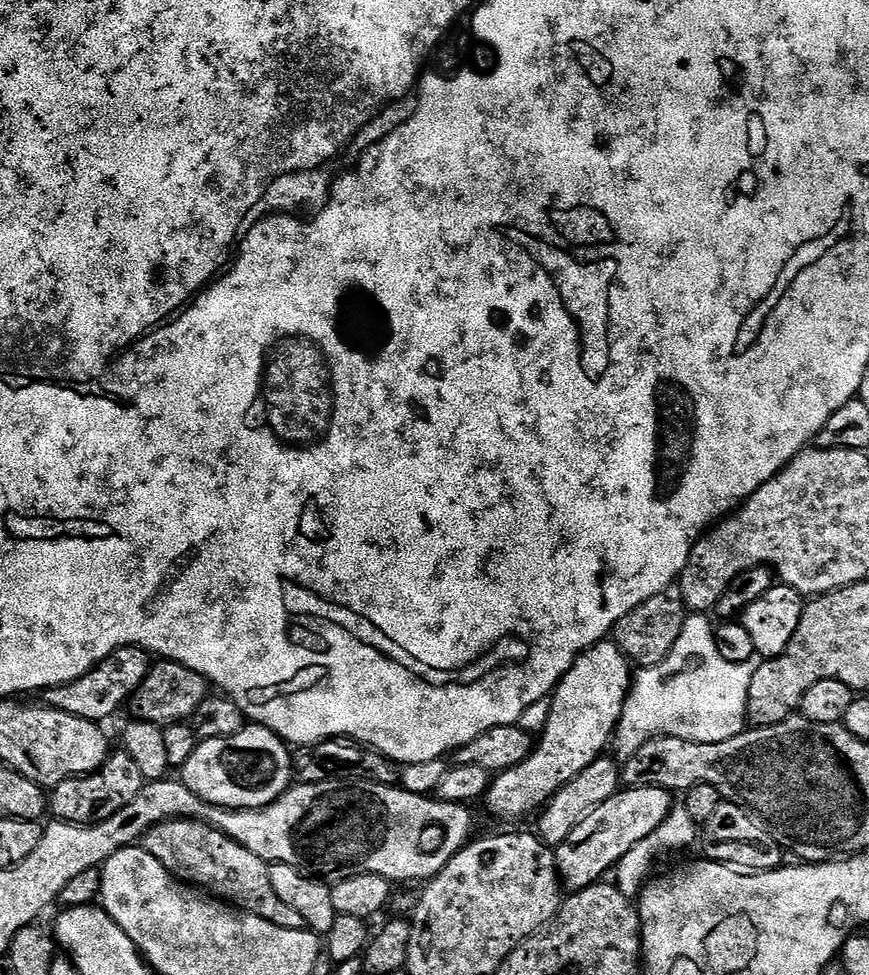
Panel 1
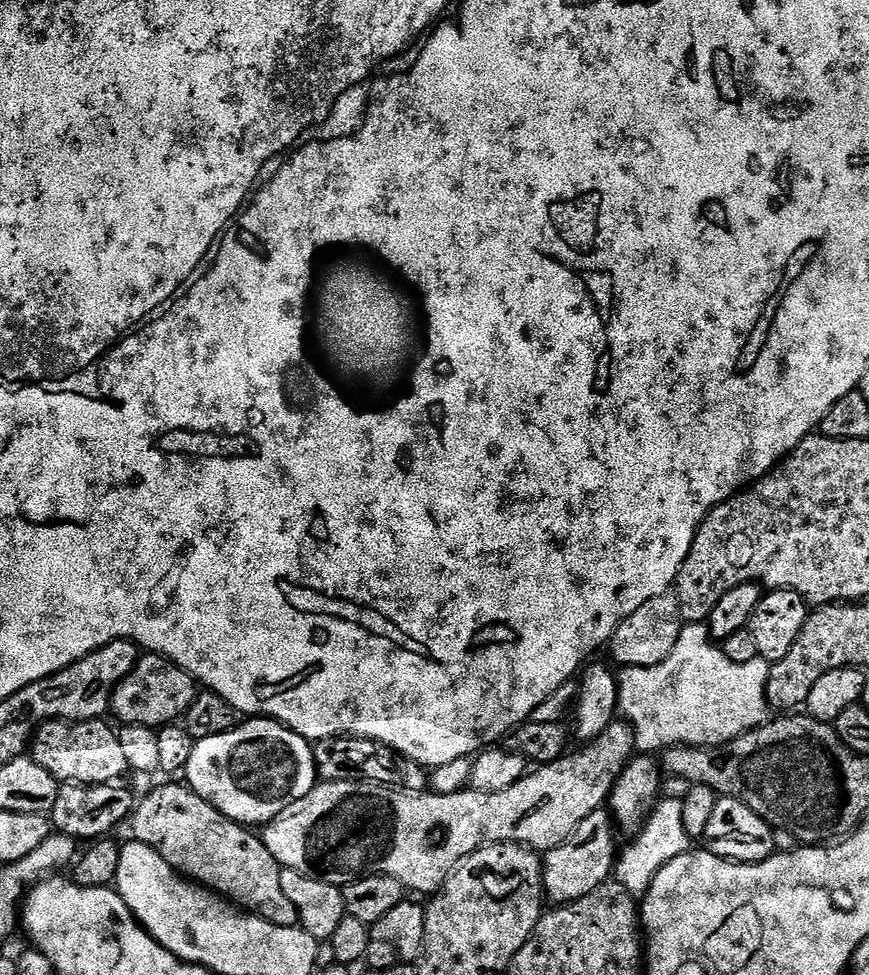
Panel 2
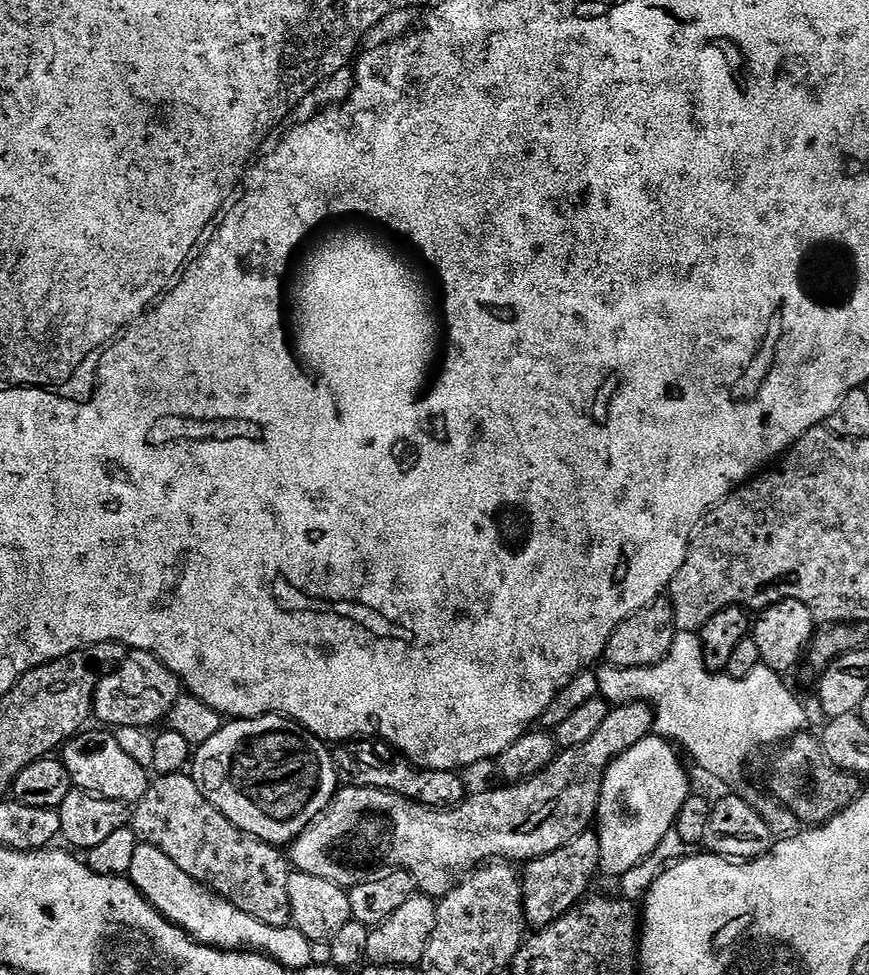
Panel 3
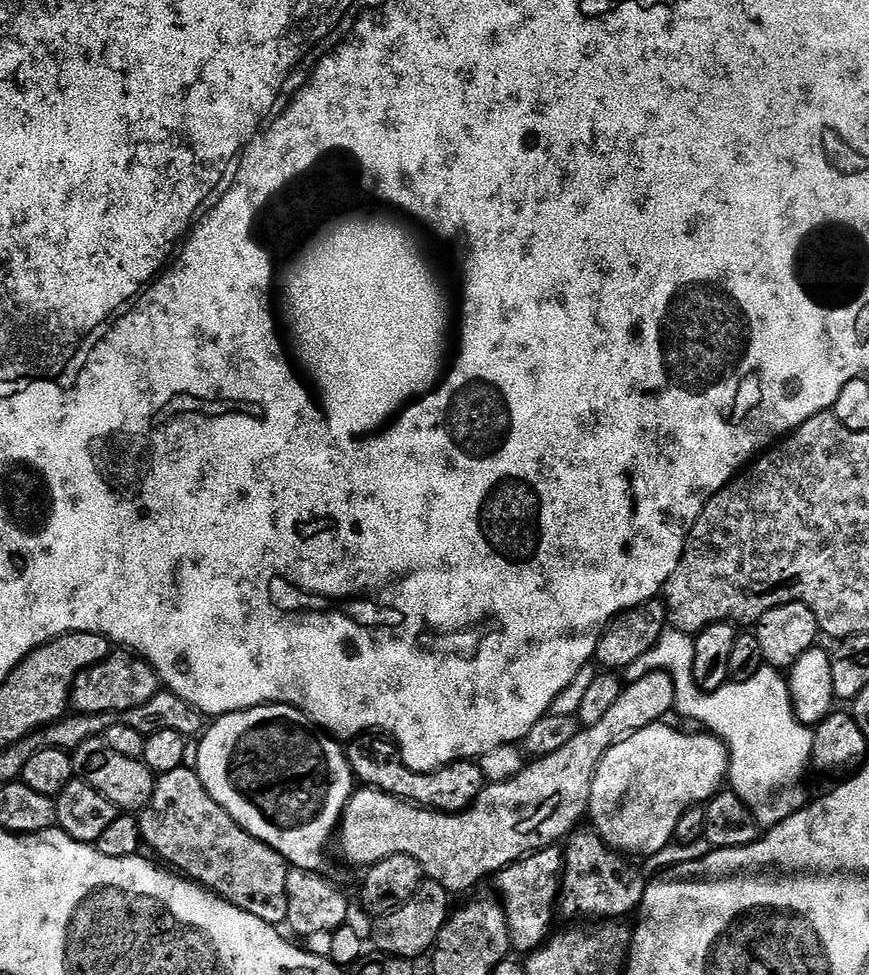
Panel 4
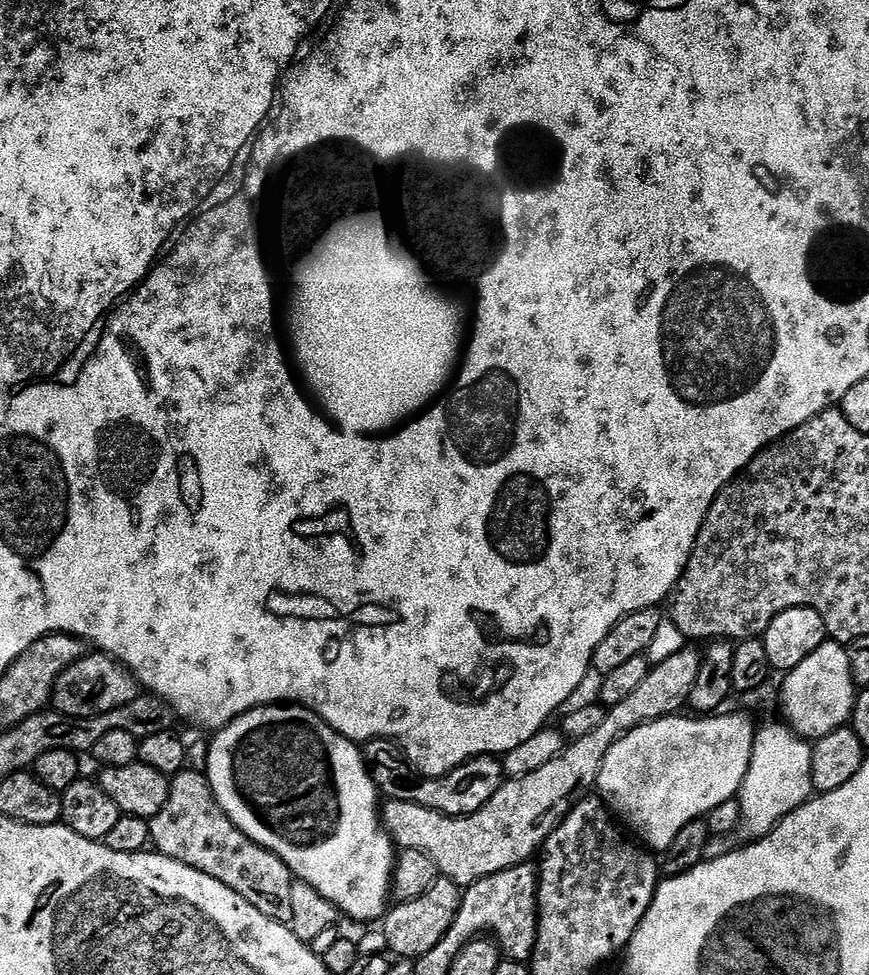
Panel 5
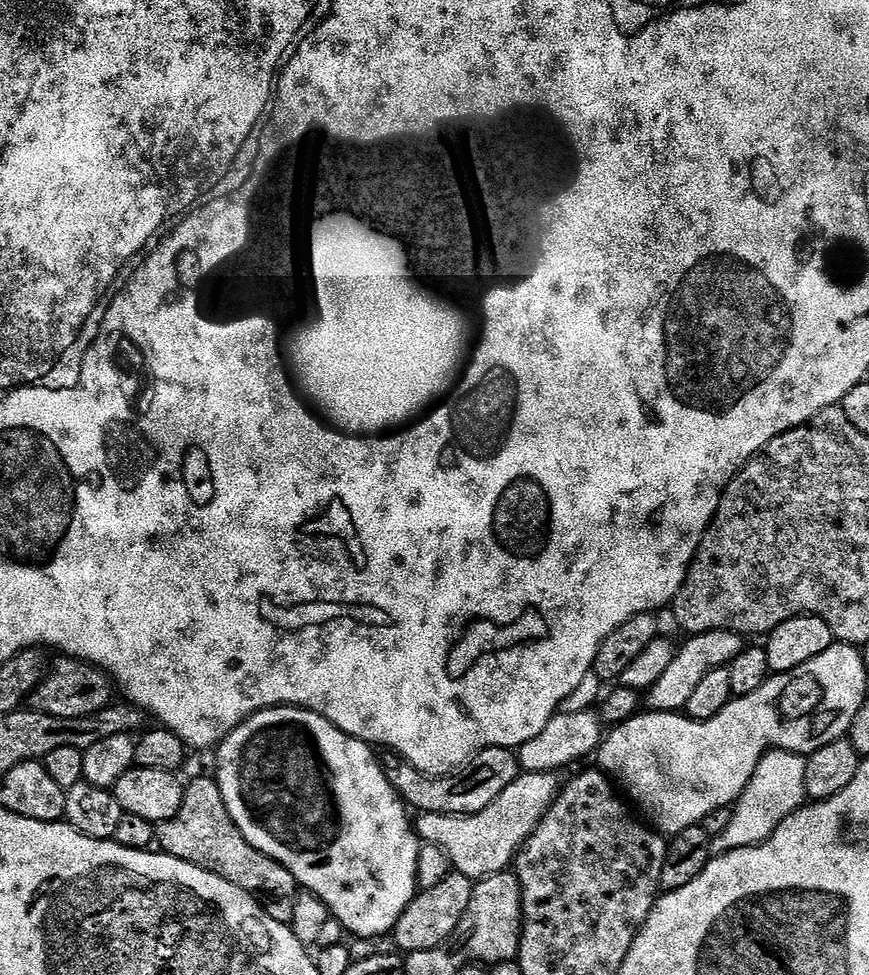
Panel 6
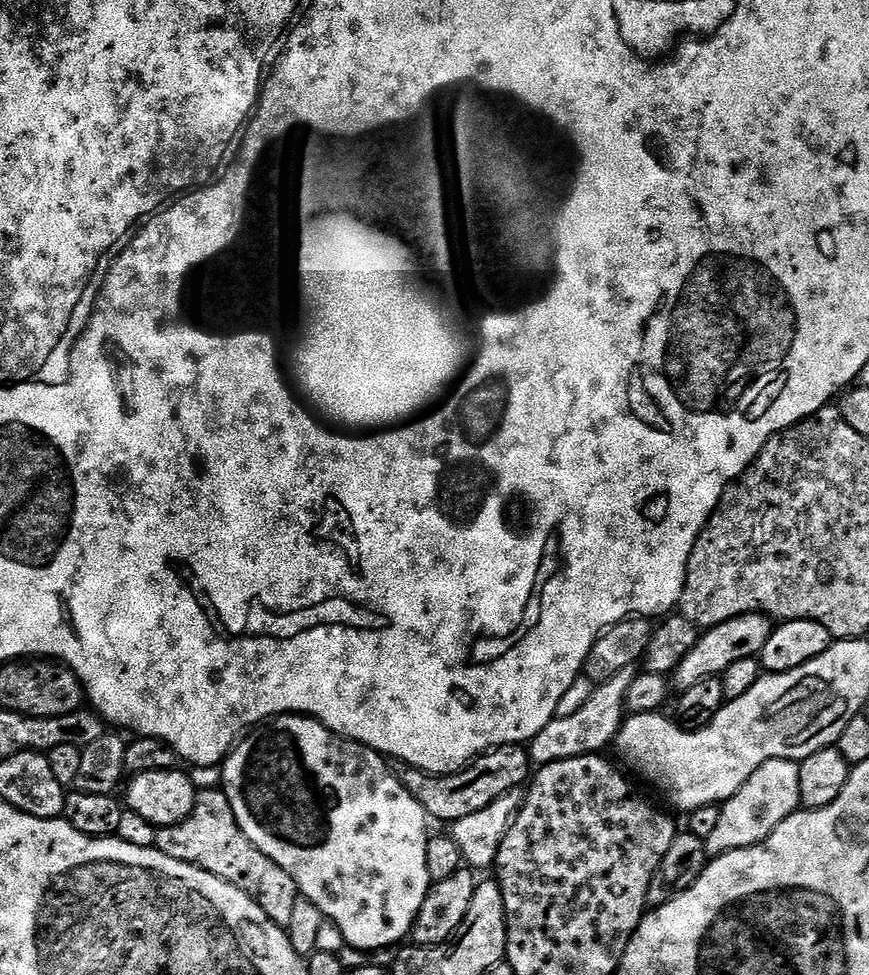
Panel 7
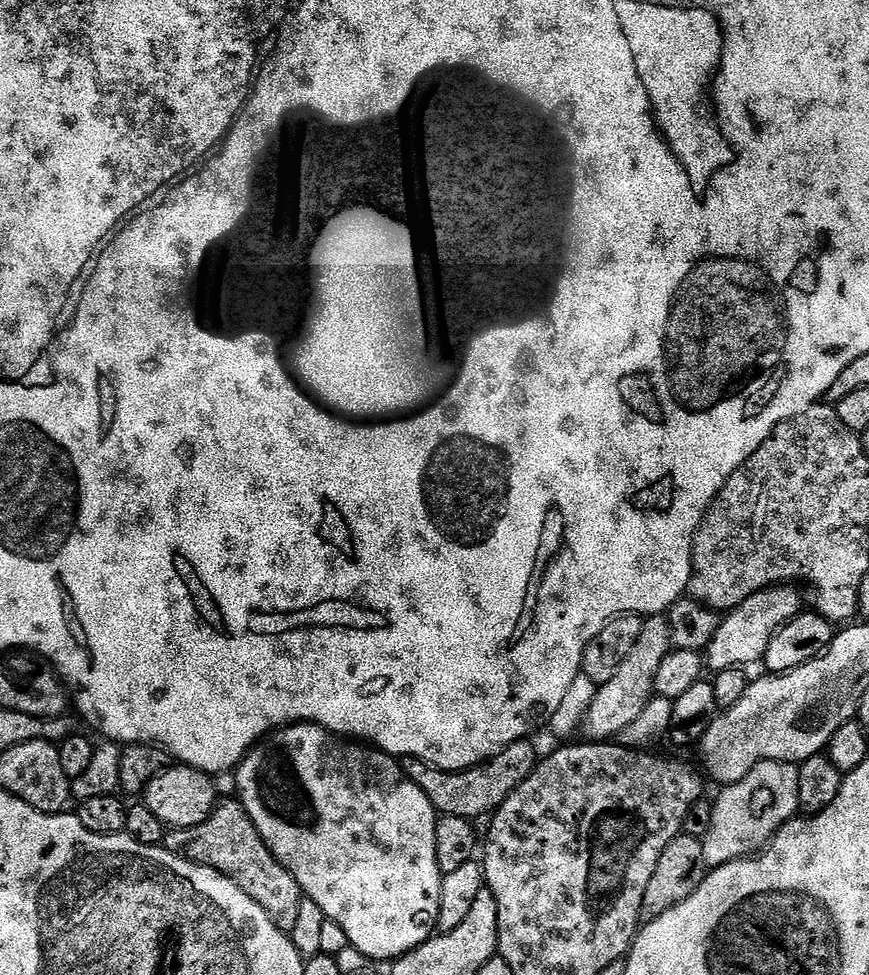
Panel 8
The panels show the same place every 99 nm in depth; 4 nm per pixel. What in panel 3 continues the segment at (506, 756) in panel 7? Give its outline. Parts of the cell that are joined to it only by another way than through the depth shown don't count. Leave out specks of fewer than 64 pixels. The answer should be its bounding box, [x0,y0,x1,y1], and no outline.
[331,738,464,808]

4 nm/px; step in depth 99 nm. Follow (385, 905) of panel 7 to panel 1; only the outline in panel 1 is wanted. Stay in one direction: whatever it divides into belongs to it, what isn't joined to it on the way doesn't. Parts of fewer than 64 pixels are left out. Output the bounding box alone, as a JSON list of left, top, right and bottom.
[182,726,294,808]

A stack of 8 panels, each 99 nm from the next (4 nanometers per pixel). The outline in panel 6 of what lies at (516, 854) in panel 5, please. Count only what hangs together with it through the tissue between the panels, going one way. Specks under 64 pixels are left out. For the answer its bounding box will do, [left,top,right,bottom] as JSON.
[414,630,746,882]

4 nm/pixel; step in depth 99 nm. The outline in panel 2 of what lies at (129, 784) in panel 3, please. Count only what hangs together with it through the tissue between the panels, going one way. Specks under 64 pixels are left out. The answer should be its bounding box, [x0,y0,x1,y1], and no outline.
[30,719,130,785]

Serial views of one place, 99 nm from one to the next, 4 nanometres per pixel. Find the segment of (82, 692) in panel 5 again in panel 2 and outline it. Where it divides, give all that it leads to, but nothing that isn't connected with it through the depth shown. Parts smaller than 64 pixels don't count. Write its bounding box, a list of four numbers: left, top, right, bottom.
[110,654,197,730]

